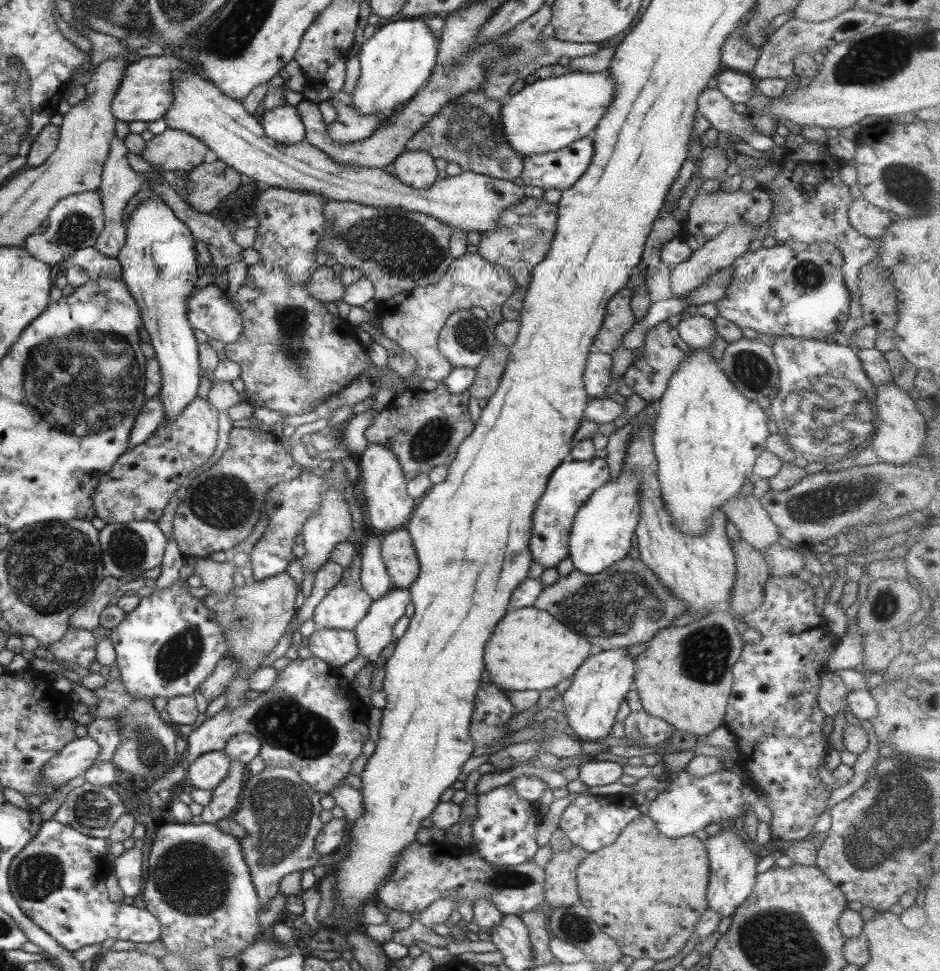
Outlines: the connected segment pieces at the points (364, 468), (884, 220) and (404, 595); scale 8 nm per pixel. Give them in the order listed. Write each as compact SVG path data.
M369 444L358 456L362 494L366 498L368 522L374 531L392 532L400 526L406 526L416 507L417 500L407 493L407 481L396 455L379 444Z
M863 197L855 199L848 207L850 225L860 235L879 240L884 236L886 228L892 225L892 218L888 211L884 211Z
M397 588L388 594L373 600L368 614L355 626L353 630L357 636L359 656L366 656L375 659L380 652L393 642L394 625L404 616L406 606L412 602L412 595L409 589Z

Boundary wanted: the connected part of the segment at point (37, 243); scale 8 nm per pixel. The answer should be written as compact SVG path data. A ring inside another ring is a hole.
M100 190L74 194L60 200L47 217L50 221L48 228L40 229L28 236L25 248L36 260L54 266L62 263L64 256L81 248L94 247L96 239L104 231L104 214Z

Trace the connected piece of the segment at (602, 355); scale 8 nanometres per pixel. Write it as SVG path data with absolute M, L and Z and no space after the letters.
M592 349L589 353L583 383L587 395L591 398L600 398L611 385L613 358L611 354Z

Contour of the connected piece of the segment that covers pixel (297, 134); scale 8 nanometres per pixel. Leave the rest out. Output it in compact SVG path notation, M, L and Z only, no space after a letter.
M282 104L259 115L265 133L278 144L298 144L305 140L305 126L295 106Z

